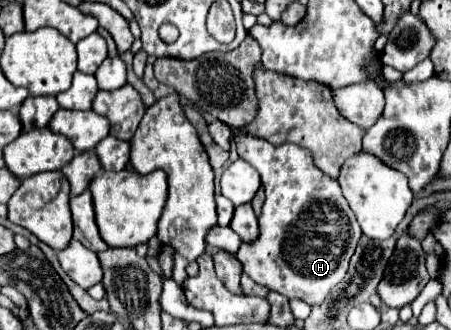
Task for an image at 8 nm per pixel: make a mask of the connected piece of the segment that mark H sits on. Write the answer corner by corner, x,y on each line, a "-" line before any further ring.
233,129
233,139
237,145
237,153
241,159
255,165
261,175
261,183
265,189
265,203
259,216
259,239
253,243
243,243
237,251
237,259
243,265
243,271
259,285
265,285
271,291
277,291
289,299
303,299
309,305
321,305
331,289
341,283
347,273
349,259
357,247
361,227
351,211
347,199
341,193
341,187
335,179
325,175
313,163
313,155
309,149
299,147
295,143
285,143
273,147
267,139
247,133
245,129

